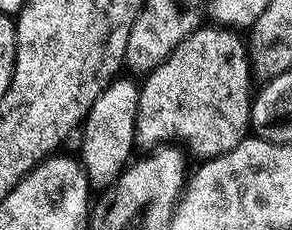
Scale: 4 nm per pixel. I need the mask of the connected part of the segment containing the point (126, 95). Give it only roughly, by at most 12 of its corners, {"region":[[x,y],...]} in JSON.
{"region":[[137,82],[101,89],[82,122],[79,160],[115,186],[133,156]]}

